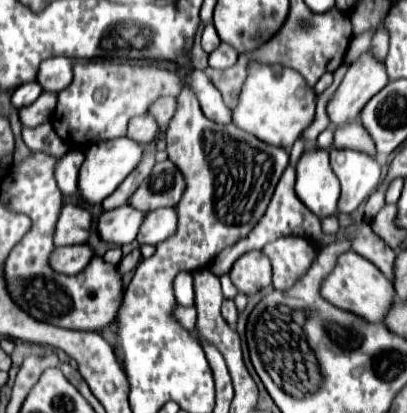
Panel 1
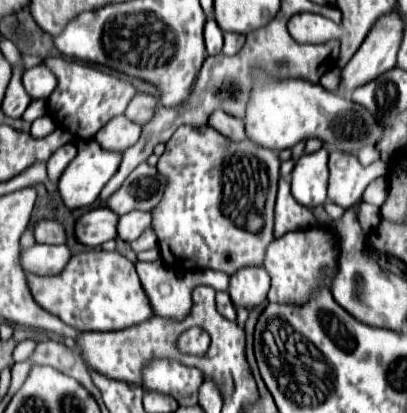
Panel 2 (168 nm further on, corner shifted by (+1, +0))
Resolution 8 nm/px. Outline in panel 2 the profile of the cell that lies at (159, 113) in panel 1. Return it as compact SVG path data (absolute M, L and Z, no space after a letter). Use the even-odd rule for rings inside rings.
M139 93L139 95L135 95L135 99L131 99L131 103L127 105L125 117L131 119L131 121L135 121L135 123L139 123L139 125L145 125L145 123L153 117L153 111L155 111L157 105L159 105L159 99L157 99L157 97Z

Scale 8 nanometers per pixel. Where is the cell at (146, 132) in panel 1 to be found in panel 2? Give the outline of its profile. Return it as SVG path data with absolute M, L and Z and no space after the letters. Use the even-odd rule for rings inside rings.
M119 115L111 119L111 123L103 125L103 131L95 135L95 141L107 151L125 151L139 139L139 135L141 135L141 125Z

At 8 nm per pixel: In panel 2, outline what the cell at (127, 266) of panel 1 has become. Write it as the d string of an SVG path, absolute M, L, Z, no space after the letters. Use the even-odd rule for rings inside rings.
M149 227L149 231L145 231L137 241L133 241L133 243L131 243L131 247L133 247L133 251L135 251L135 253L157 247L157 235L155 235L153 227Z

